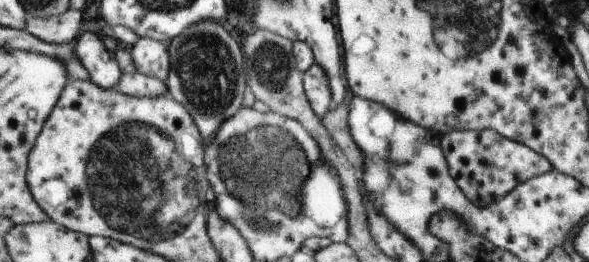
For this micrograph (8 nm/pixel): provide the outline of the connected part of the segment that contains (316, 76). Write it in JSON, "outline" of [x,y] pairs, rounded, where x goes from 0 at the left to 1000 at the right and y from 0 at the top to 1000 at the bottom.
{"outline":[[[537,237],[525,267],[513,279],[514,336],[531,427],[547,447],[565,408],[567,351],[562,347],[560,290],[553,260]]]}

